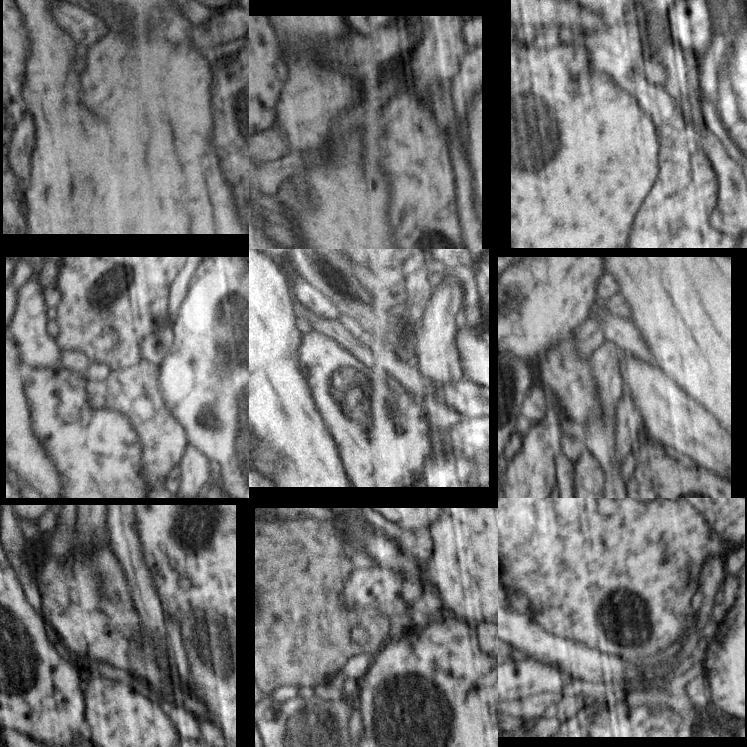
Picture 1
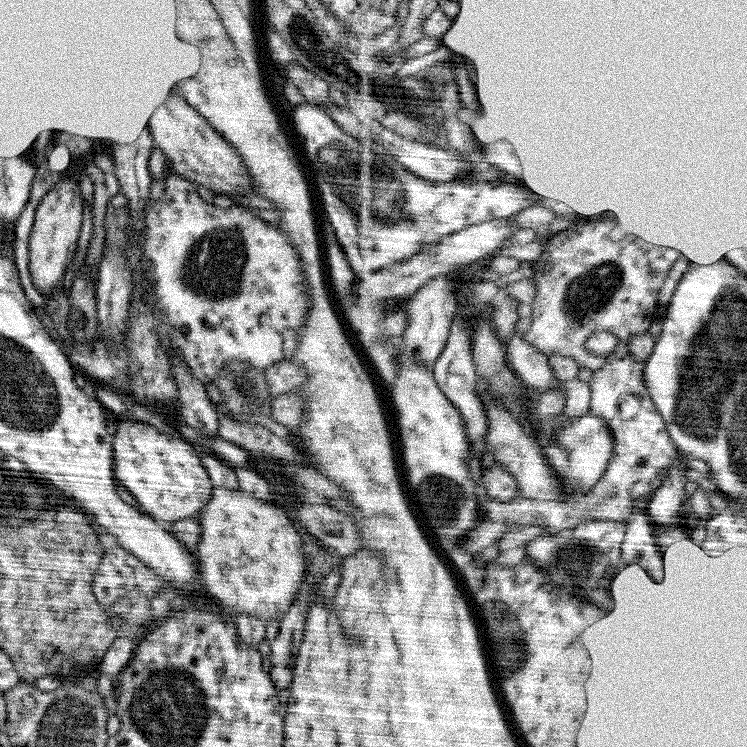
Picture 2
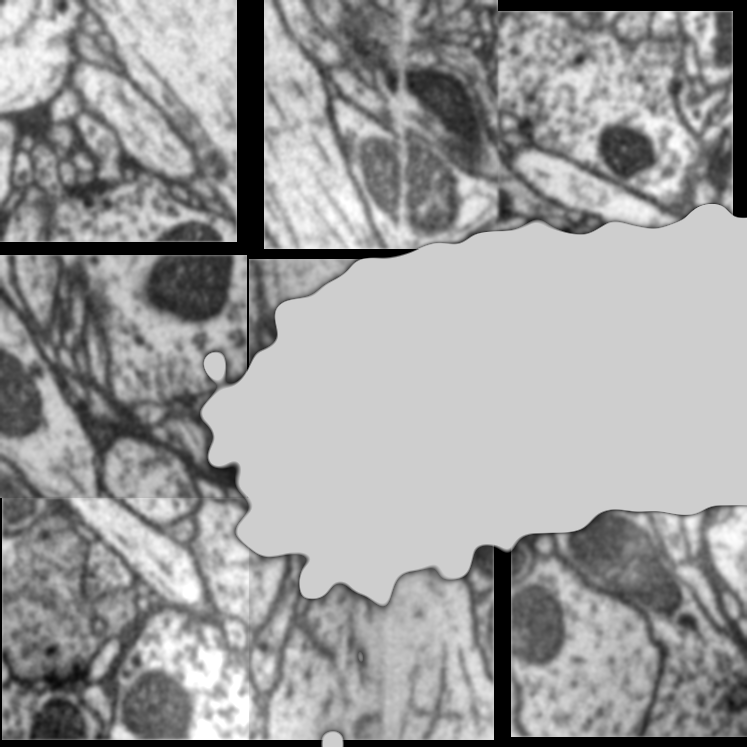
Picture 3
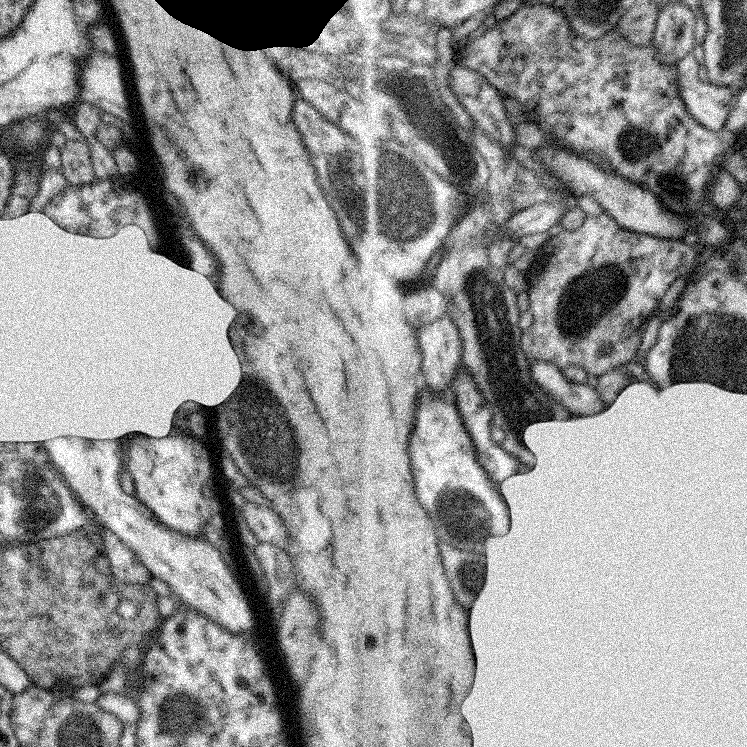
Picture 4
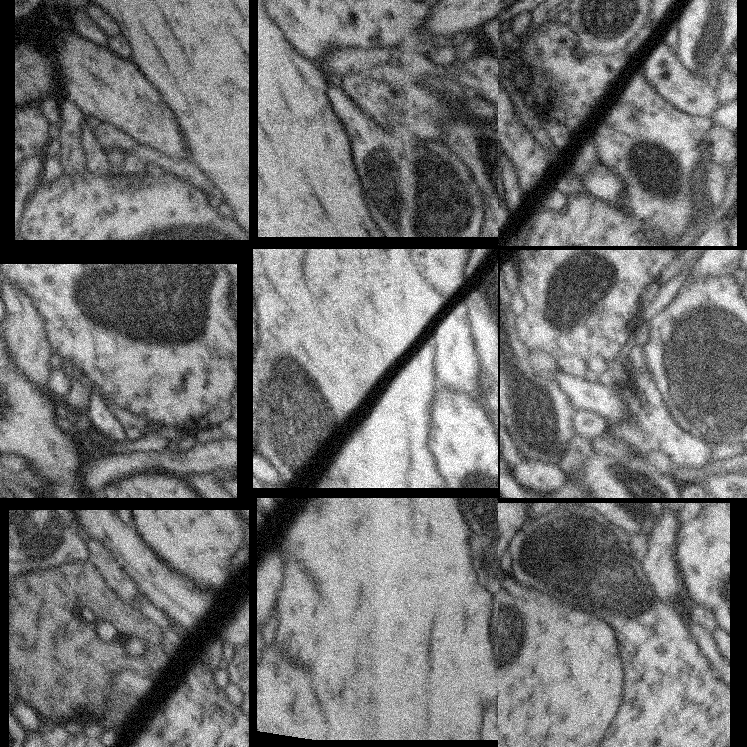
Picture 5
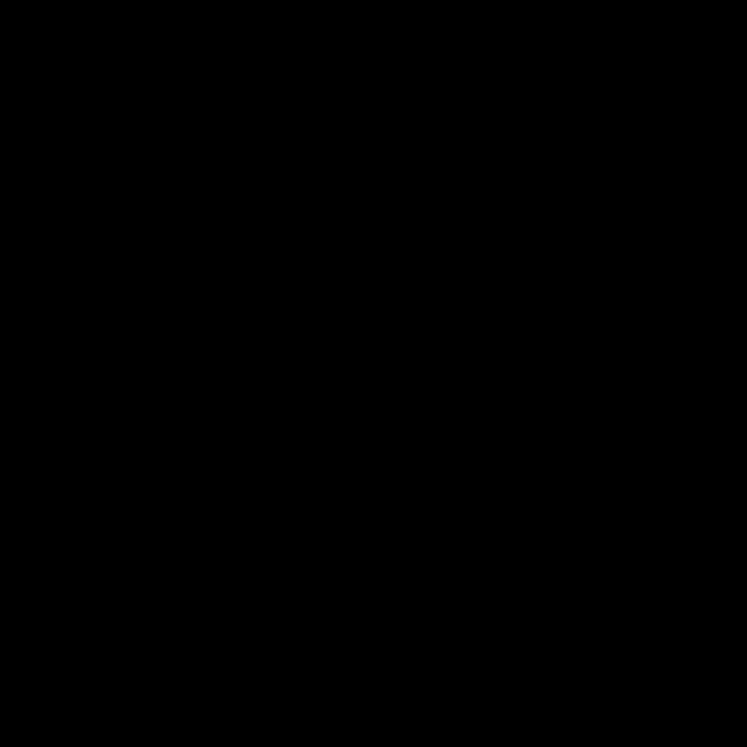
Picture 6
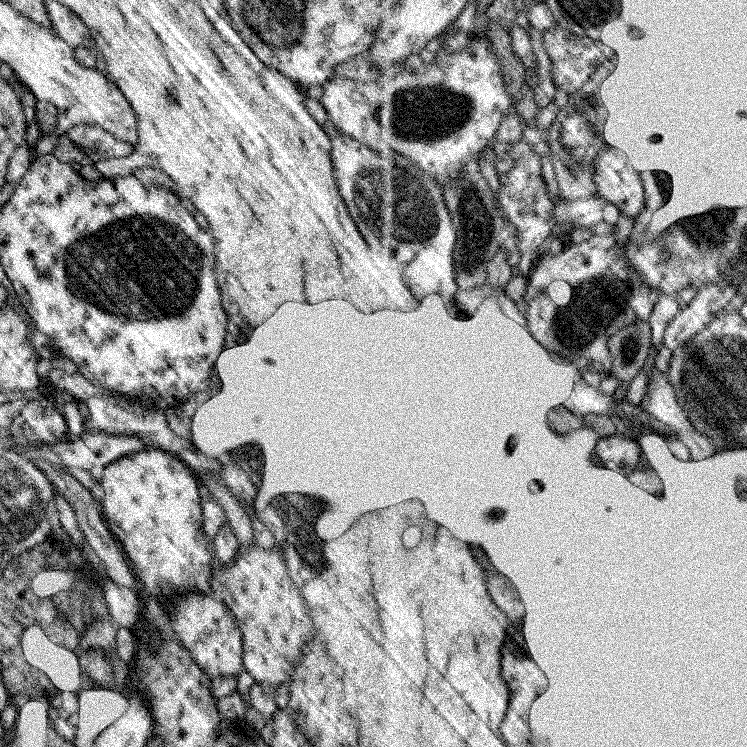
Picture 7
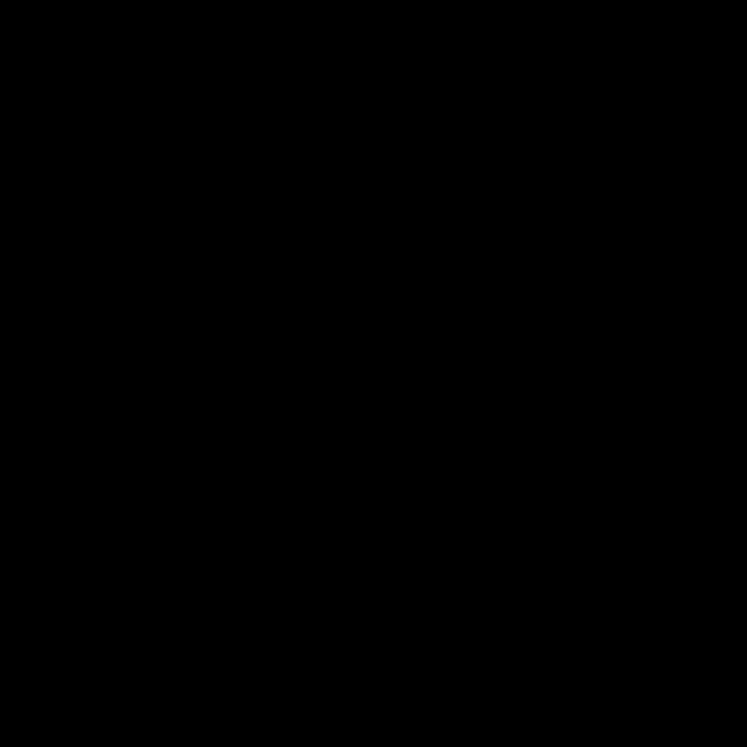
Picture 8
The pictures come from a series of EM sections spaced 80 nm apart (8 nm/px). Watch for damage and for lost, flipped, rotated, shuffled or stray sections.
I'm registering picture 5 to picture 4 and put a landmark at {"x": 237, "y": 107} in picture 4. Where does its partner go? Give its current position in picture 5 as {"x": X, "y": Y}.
{"x": 275, "y": 94}

